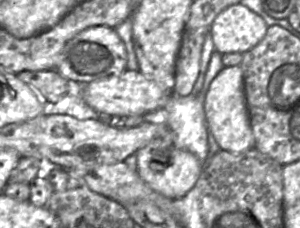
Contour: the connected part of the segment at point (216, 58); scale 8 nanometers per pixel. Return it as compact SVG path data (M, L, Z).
M215 50L211 56L201 91L188 96L172 94L163 109L157 111L156 115L175 134L174 147L191 152L201 163L205 163L209 152L208 125L204 111L205 96L211 82L224 67L222 54Z

